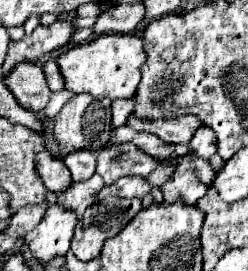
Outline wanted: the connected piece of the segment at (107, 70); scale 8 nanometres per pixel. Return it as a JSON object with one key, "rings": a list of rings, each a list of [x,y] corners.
{"rings":[[[104,34],[92,42],[78,44],[62,52],[56,62],[64,76],[66,90],[74,94],[88,92],[96,98],[132,98],[140,82],[140,66],[146,60],[142,50],[142,38],[138,34]]]}

